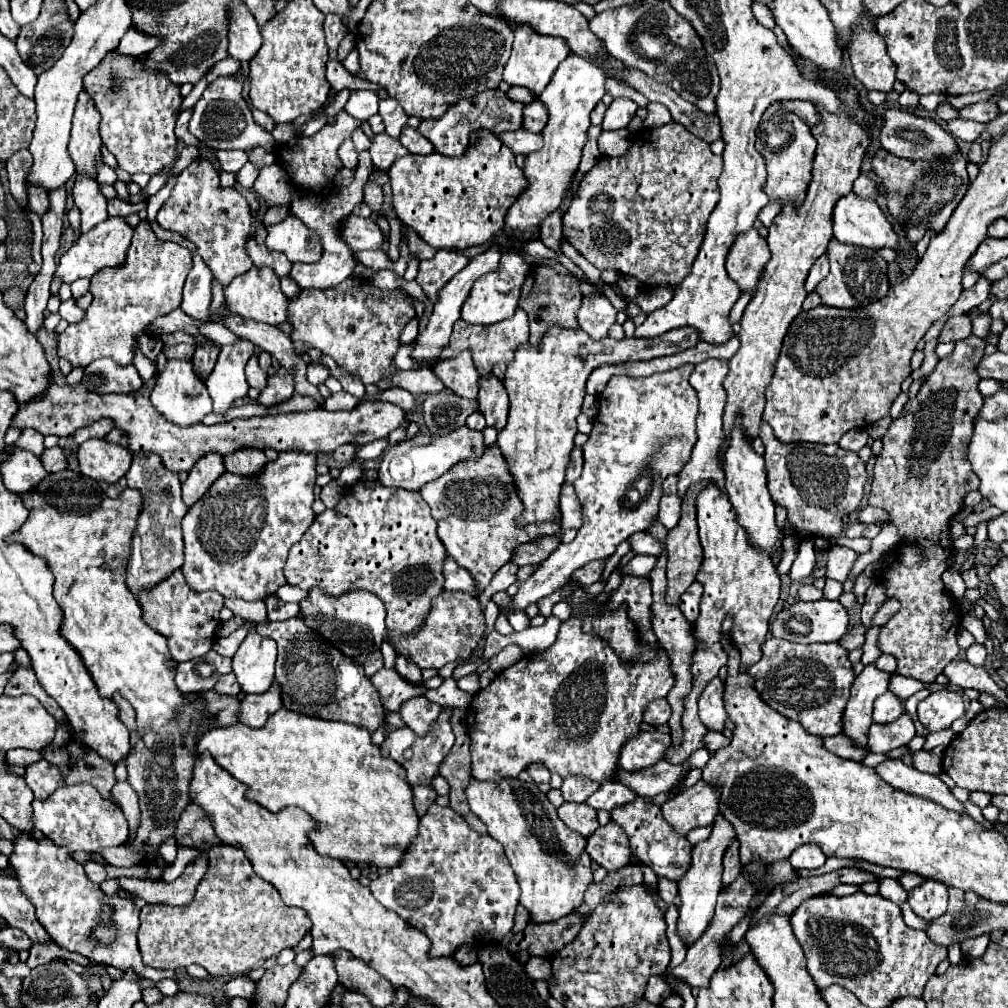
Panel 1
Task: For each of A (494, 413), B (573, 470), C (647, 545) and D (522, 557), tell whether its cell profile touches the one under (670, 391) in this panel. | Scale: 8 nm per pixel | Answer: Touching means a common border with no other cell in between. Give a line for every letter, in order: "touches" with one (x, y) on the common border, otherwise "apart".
A: apart
B: touches (582, 465)
C: touches (635, 532)
D: touches (549, 554)

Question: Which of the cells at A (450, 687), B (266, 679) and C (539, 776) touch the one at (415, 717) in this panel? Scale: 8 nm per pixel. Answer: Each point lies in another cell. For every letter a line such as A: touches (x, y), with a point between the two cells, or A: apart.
A: touches (432, 701)
B: apart
C: apart

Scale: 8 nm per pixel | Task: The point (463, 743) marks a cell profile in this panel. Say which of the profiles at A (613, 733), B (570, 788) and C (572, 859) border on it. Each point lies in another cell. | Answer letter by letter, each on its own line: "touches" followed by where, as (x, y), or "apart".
A: touches (469, 743)
B: apart
C: touches (471, 809)

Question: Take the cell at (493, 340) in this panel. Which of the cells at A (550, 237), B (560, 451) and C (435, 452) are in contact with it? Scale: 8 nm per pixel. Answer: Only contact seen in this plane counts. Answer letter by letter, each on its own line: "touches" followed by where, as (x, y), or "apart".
A: apart
B: touches (515, 352)
C: apart

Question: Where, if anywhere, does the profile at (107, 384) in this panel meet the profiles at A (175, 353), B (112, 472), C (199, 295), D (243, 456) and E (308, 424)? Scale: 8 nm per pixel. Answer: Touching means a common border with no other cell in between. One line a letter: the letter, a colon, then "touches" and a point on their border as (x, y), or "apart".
A: apart
B: apart
C: apart
D: apart
E: touches (105, 393)

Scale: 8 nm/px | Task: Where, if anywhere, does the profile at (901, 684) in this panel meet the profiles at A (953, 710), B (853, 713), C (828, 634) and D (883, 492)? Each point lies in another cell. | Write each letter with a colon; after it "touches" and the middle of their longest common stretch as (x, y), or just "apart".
A: touches (940, 689)
B: touches (889, 682)
C: apart
D: touches (914, 678)

